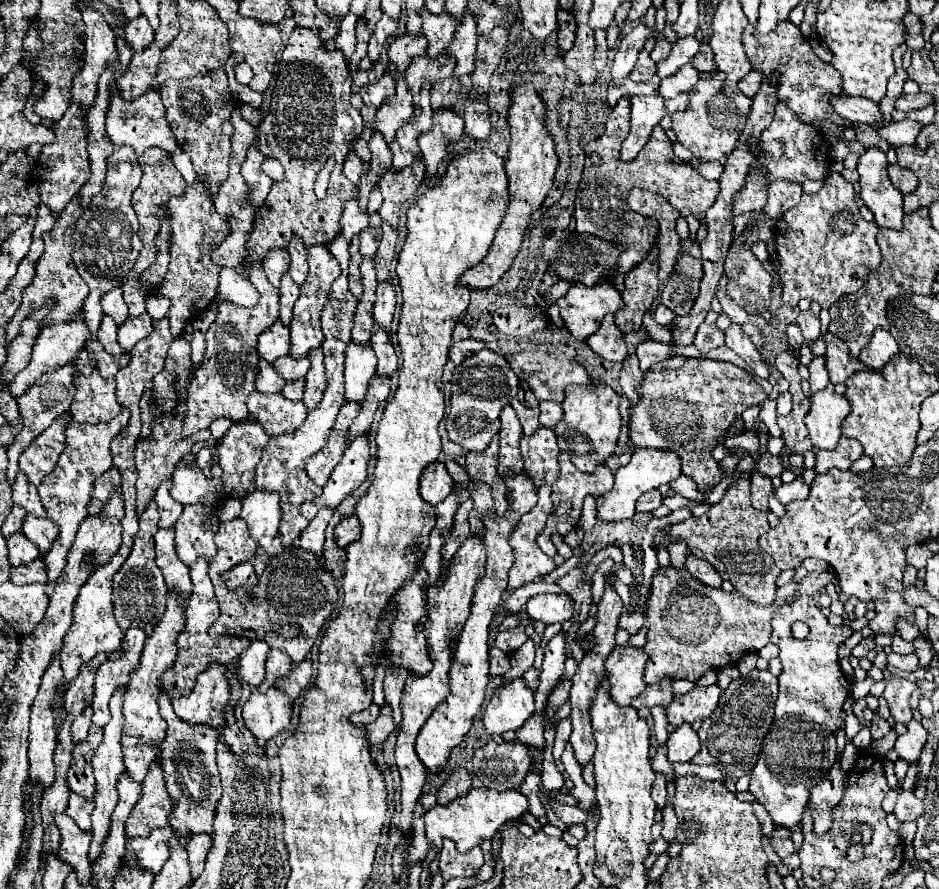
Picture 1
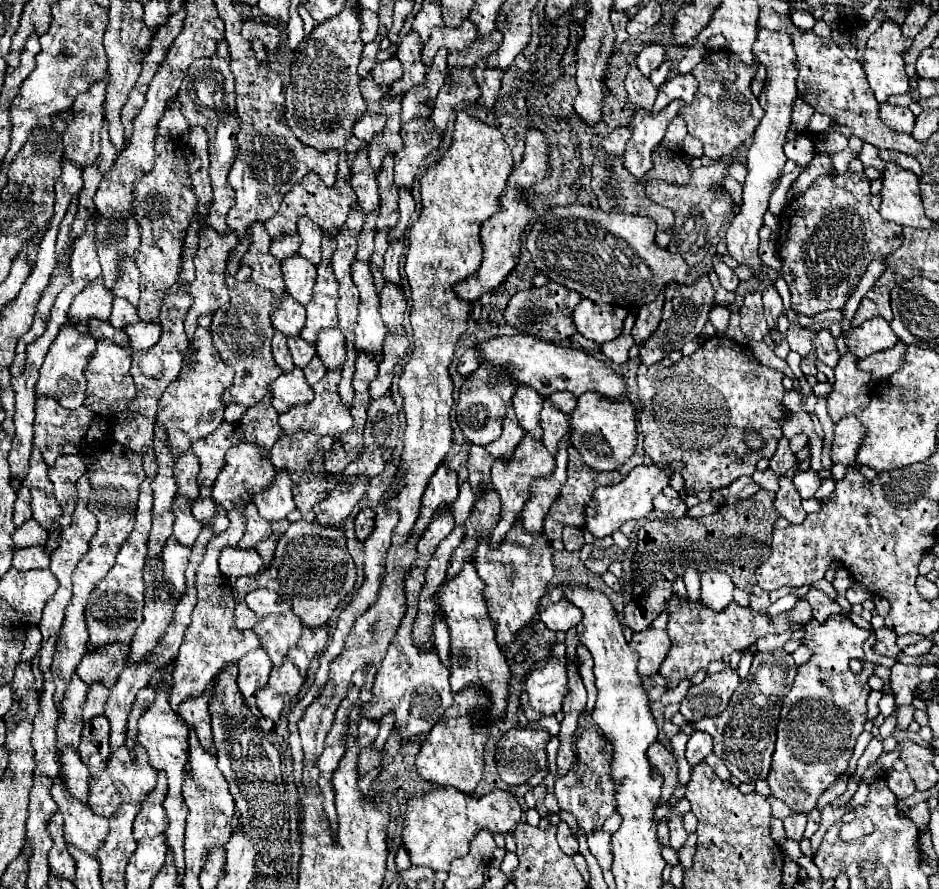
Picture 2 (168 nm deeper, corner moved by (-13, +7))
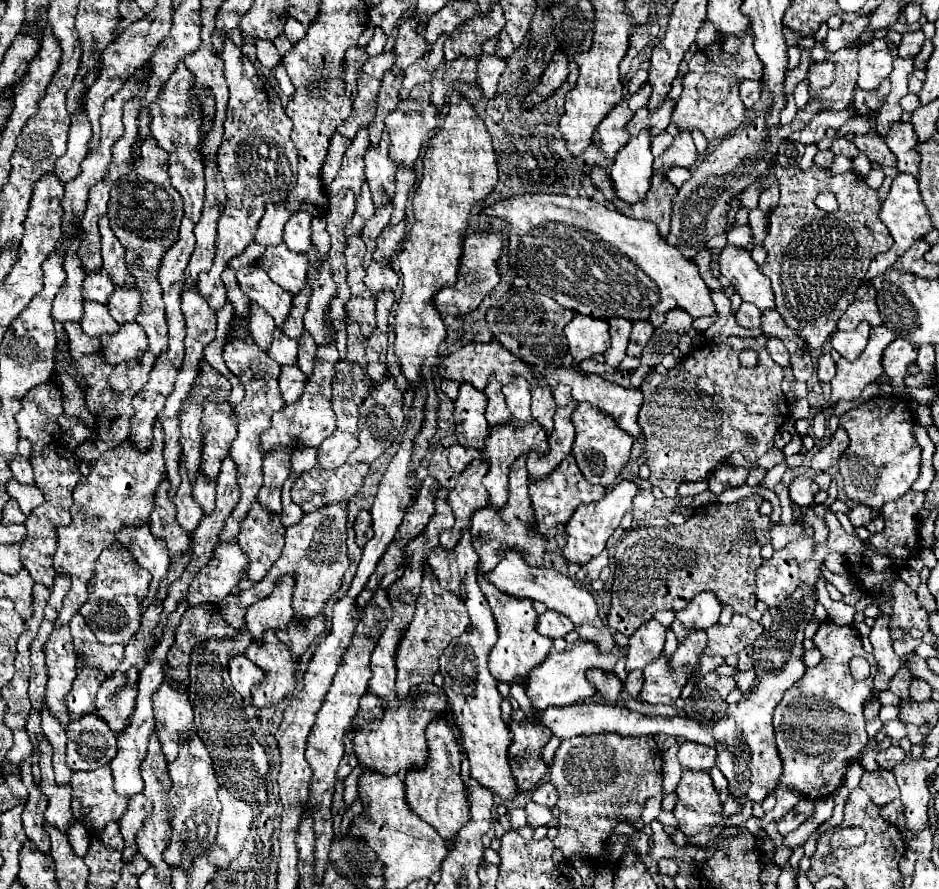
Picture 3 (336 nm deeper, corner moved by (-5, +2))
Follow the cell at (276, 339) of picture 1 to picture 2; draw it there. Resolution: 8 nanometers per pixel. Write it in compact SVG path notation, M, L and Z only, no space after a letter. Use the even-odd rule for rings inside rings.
M286 297L280 301L280 309L272 313L272 325L276 331L284 333L286 337L298 337L300 329L304 327L306 313L300 303L296 303L292 297Z

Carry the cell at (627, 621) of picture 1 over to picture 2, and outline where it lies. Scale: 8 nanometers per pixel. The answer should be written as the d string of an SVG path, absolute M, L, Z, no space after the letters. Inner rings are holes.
M760 489L752 497L732 505L722 505L716 513L700 519L684 515L680 519L646 521L636 535L638 547L636 555L632 557L634 597L624 607L624 625L628 625L632 631L648 629L652 621L666 609L676 575L682 575L684 567L690 565L698 571L706 571L708 567L726 571L734 585L748 593L750 607L758 613L766 613L770 607L770 597L768 591L760 589L757 584L755 571L771 553L774 521L778 519L778 511L774 509L772 501L774 493Z

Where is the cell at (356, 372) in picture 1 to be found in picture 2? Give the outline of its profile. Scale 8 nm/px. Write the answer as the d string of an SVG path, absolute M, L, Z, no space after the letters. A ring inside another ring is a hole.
M354 261L352 279L360 291L360 309L354 333L356 333L356 351L368 353L372 359L382 357L382 347L386 339L386 325L380 317L380 299L374 291L374 281L370 267L366 263Z

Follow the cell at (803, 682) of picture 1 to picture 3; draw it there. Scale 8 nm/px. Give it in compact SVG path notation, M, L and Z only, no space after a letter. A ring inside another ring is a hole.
M826 620L818 628L814 644L824 654L824 660L808 668L802 680L784 694L774 710L774 732L784 766L780 786L792 786L804 796L818 800L830 796L844 782L846 762L866 744L862 710L872 695L877 664L872 654L862 650L858 630L852 626L838 626ZM854 656L864 656L871 664L870 676L864 682L856 682L850 674L848 662Z

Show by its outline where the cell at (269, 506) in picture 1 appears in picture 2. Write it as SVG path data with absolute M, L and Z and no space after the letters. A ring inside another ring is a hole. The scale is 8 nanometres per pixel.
M278 473L276 481L260 491L252 501L258 507L258 515L266 521L272 523L284 519L290 511L296 509L292 499L292 481L288 473Z

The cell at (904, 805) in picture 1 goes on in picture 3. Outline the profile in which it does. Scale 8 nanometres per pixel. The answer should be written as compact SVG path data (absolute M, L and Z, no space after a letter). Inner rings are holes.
M880 770L880 772L864 772L860 780L860 788L866 790L870 800L876 806L886 806L888 802L896 800L900 796L900 790L896 786L896 778L892 770Z

